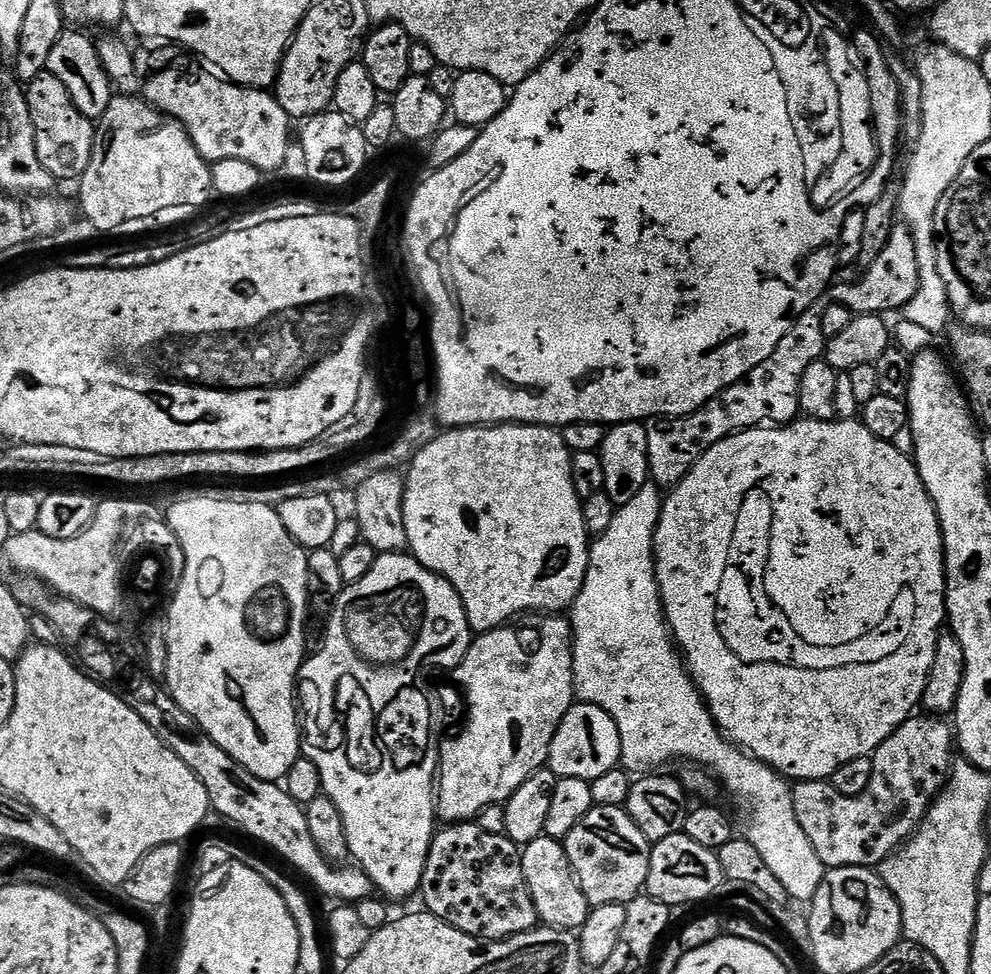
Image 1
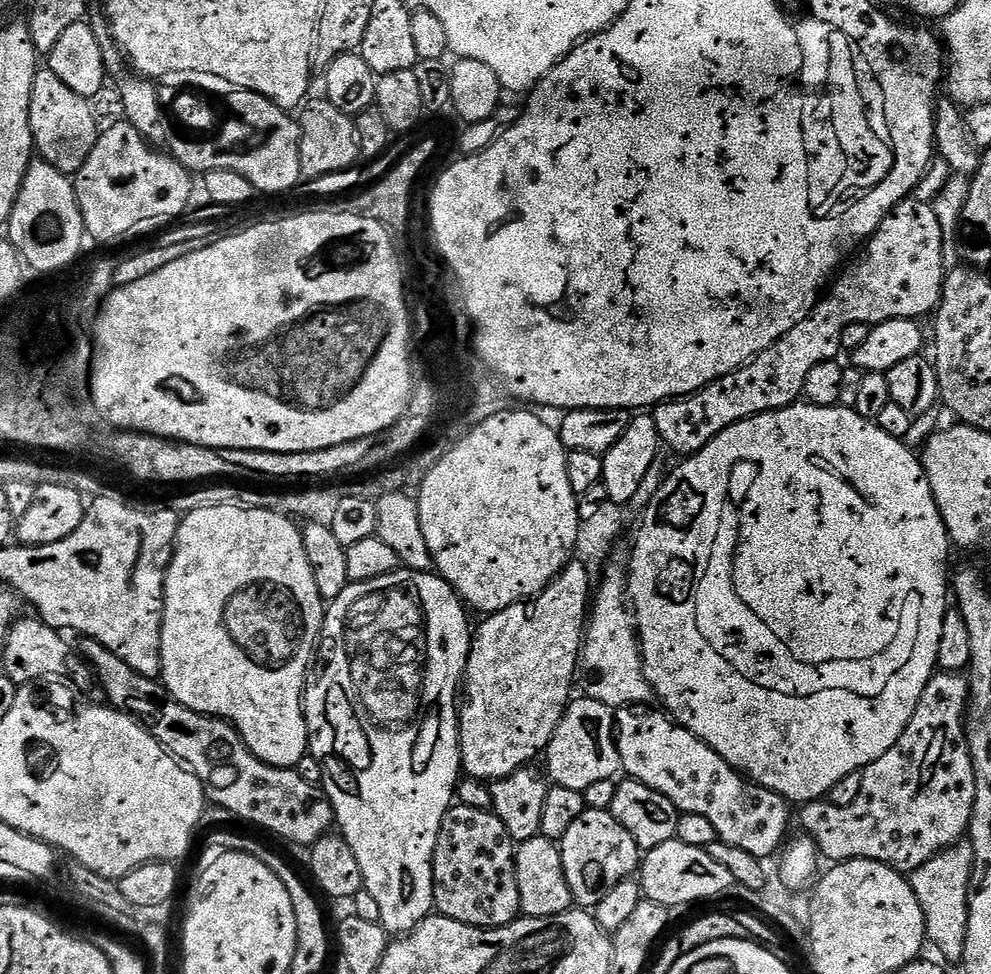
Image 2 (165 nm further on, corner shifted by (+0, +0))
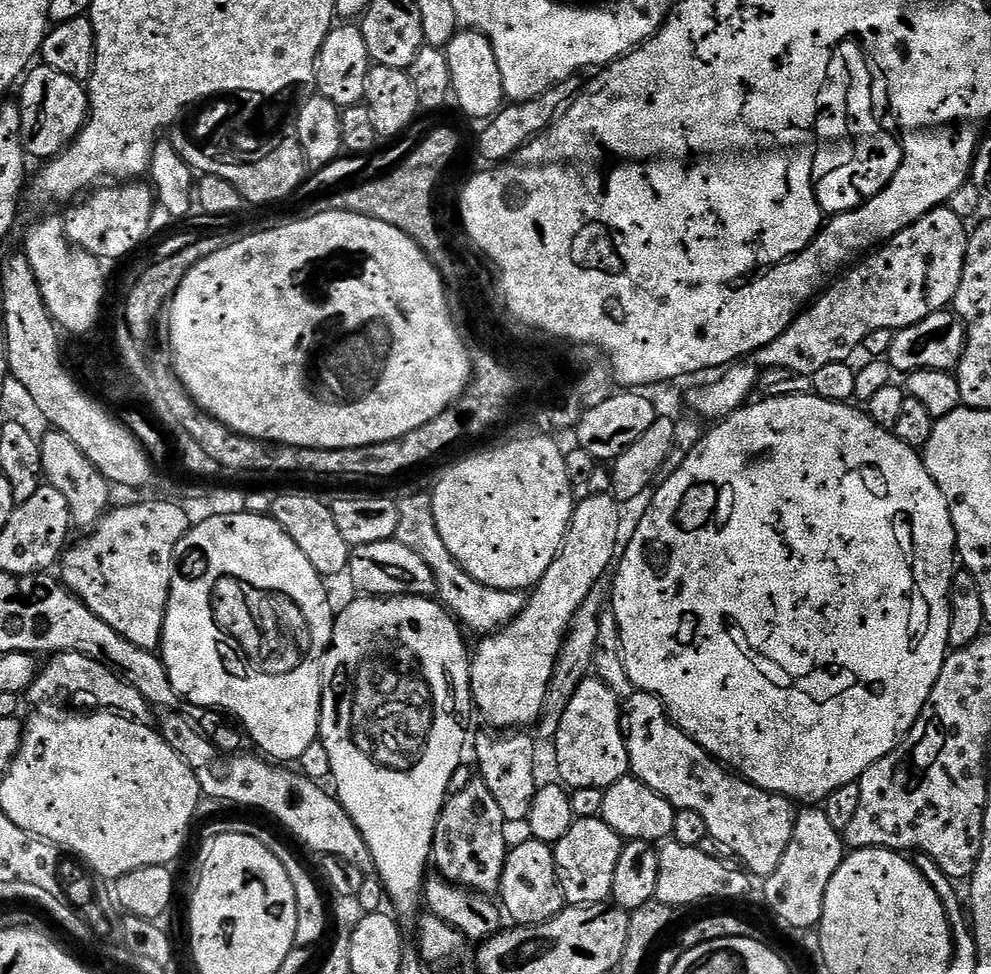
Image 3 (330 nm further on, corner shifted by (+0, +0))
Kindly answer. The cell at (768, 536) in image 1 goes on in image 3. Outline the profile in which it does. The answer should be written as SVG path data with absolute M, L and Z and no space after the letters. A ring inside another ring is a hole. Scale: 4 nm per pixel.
M818 395L808 396L772 396L761 404L749 403L739 408L733 416L726 417L715 426L703 433L700 441L690 450L690 454L680 466L676 474L663 477L662 483L651 493L652 501L636 528L632 537L627 537L622 548L622 555L614 568L616 581L610 584L610 612L616 617L616 625L620 631L620 652L624 656L626 674L630 678L633 689L649 692L651 696L657 696L664 704L665 713L682 731L698 746L702 746L713 758L727 766L735 775L743 776L754 786L758 786L767 792L773 792L779 796L785 796L787 800L799 802L804 806L816 806L838 786L855 784L874 762L886 758L908 736L908 731L916 725L924 707L928 705L930 690L934 690L934 682L938 682L938 674L942 670L944 660L950 651L948 647L948 635L950 634L950 590L952 589L952 574L958 564L956 551L956 535L954 534L954 522L950 518L950 510L942 490L930 478L930 474L924 465L924 457L917 449L906 446L896 437L895 431L878 426L868 417L867 411L852 408L851 403L839 404L823 400Z

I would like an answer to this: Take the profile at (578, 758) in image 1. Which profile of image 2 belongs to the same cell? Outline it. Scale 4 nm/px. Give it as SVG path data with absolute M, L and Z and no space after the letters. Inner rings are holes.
M576 698L569 703L562 722L558 722L558 730L554 730L554 738L546 749L546 772L551 783L582 793L594 786L594 782L613 779L617 775L615 772L621 771L613 709L591 698L583 699Z

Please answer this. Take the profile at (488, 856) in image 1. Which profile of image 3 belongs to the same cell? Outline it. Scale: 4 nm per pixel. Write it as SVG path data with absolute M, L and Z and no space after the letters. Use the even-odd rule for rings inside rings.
M474 778L470 786L462 789L462 794L449 796L440 811L432 843L431 863L435 871L437 868L443 879L458 888L476 892L479 896L495 897L500 891L502 870L510 847L504 828L506 821L494 794L490 794L490 786L486 786L484 780Z

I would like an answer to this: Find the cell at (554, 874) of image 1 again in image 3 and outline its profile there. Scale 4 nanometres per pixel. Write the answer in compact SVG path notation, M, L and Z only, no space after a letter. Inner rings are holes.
M524 838L521 844L513 843L508 850L506 866L502 870L498 900L507 919L509 916L511 923L516 926L541 924L555 918L566 906L566 901L556 873L556 853L553 845L531 838Z

